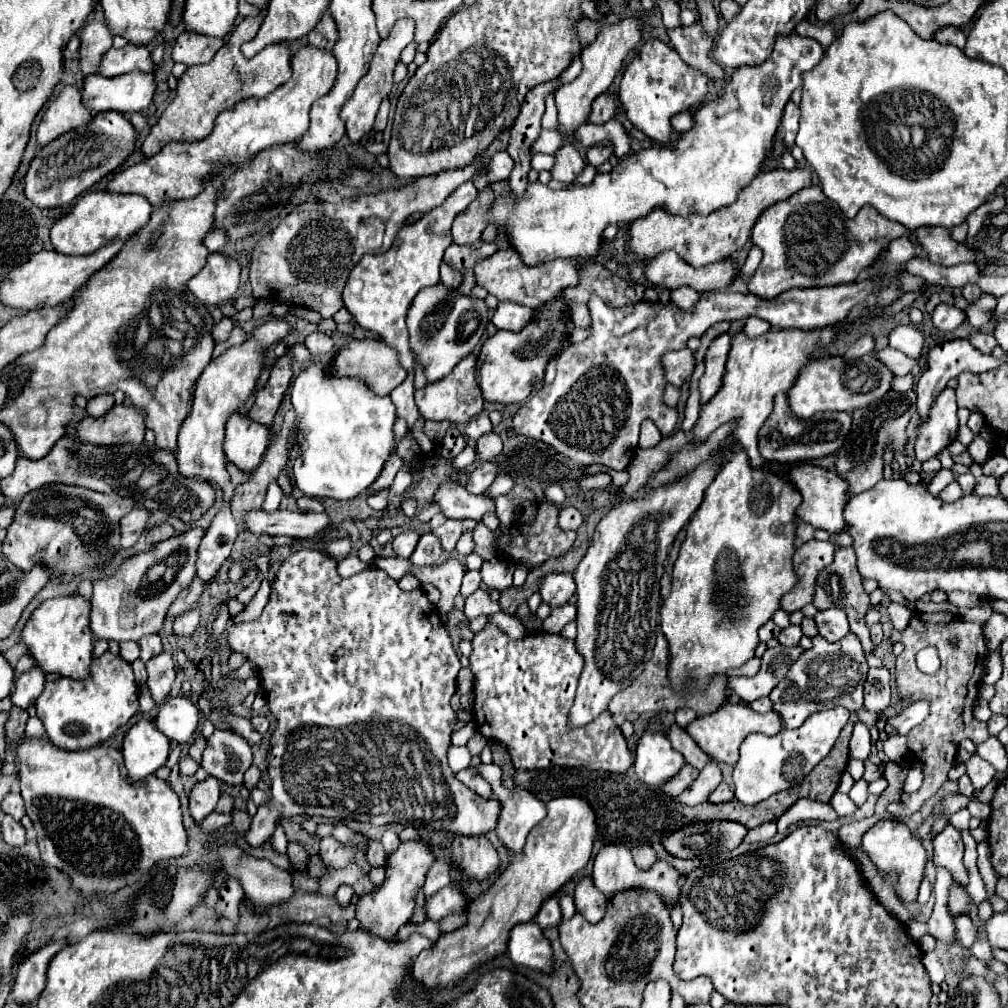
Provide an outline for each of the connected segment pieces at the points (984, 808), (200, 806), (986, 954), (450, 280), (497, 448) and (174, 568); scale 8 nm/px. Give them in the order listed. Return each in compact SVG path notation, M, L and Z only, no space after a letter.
M971 798L971 800L969 800L967 810L969 810L973 816L977 816L977 818L983 818L983 820L989 818L989 804L979 802L977 798Z
M207 776L203 782L197 782L193 790L189 792L189 812L195 822L201 822L205 816L209 816L219 800L221 786L219 780L213 776Z
M979 934L979 938L975 940L975 944L973 944L971 950L973 950L973 954L975 954L979 960L983 960L983 962L987 962L987 960L993 958L993 954L991 954L991 946L987 944L985 934Z
M443 262L443 264L441 264L441 280L443 280L445 284L461 286L461 282L463 282L463 274L461 274L461 272L457 272L451 264Z
M489 432L485 436L481 436L477 440L477 460L485 462L485 460L493 460L499 452L501 452L503 444L501 444L501 438L495 434L495 432Z
M191 528L187 532L175 534L167 540L153 544L151 548L125 558L117 572L97 580L93 584L93 610L91 610L91 630L103 640L133 640L141 636L155 634L163 626L169 604L177 594L187 588L195 578L197 548L205 536L203 528Z

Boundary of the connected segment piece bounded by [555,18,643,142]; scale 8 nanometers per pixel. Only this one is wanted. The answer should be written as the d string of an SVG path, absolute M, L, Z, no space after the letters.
M625 18L623 22L617 22L617 24L605 24L601 28L597 40L591 46L583 48L583 52L581 52L581 60L583 60L581 74L573 82L561 86L555 92L557 110L559 110L559 128L557 130L563 132L565 138L569 138L569 142L573 140L573 130L587 122L593 100L609 88L615 74L621 70L625 56L641 40L641 28L643 28L643 22L637 18Z

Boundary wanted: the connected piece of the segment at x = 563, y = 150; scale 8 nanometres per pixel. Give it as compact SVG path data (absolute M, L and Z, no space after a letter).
M563 144L555 152L555 164L551 168L551 174L555 180L561 180L565 184L573 184L575 176L583 170L583 166L585 166L585 160L577 152L577 148L573 144Z

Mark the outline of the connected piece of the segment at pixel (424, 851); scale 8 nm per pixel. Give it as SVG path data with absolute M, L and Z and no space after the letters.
M415 840L415 842L401 842L397 852L393 852L387 858L387 862L389 864L387 864L385 884L381 888L377 888L375 892L369 892L363 898L359 898L357 920L361 922L361 930L381 936L385 940L393 940L397 930L411 920L411 914L415 910L415 896L417 896L419 888L423 886L425 874L431 868L431 864L435 862L435 856L433 856L433 848L427 842Z

